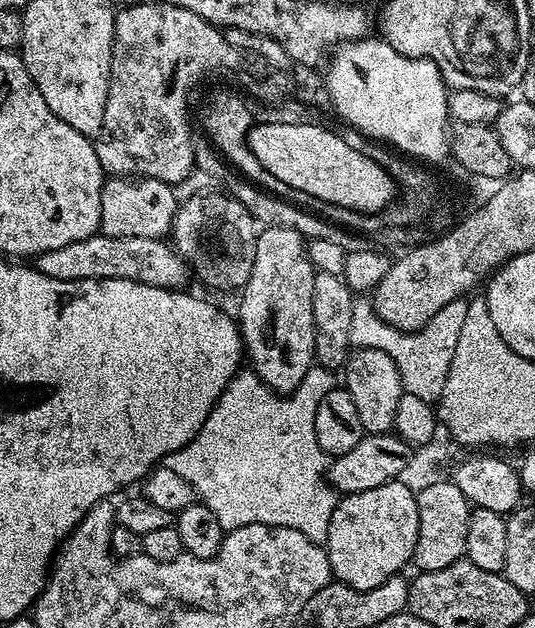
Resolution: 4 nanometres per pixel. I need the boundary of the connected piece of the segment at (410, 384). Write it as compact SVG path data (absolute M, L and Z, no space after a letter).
M460 299L441 307L433 319L416 333L406 333L381 319L375 313L370 300L356 300L353 307L353 324L349 326L349 339L355 349L376 349L385 351L401 375L403 392L418 395L432 403L438 402L441 391L445 391L445 379L449 379L449 363L453 363L453 351L457 348L457 339L461 339L461 327L465 323L467 301Z

